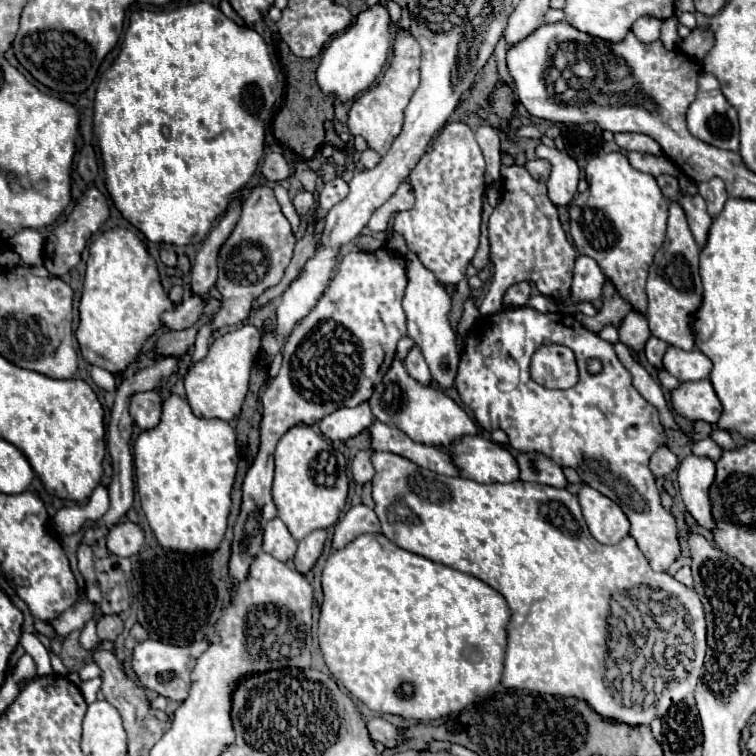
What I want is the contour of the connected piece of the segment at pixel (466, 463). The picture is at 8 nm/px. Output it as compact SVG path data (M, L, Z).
M480 435L464 437L448 451L466 479L478 483L512 483L520 479L520 467L508 447Z

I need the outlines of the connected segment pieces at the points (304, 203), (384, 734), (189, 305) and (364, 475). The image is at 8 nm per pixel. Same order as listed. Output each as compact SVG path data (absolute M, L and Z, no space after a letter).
M300 189L292 203L294 203L298 213L308 213L312 209L312 205L314 205L314 195L310 191L306 191L306 189Z
M374 717L368 721L368 731L370 731L370 737L374 739L374 743L382 743L384 747L398 747L402 741L404 741L404 735L402 735L402 729L394 727L392 723L388 723L386 719L382 717Z
M192 293L188 299L184 299L182 303L178 303L178 305L174 307L174 311L162 315L164 325L166 325L168 329L174 329L174 331L192 327L192 325L204 315L206 301L208 301L208 297L202 297L202 295Z
M368 447L368 449L360 449L354 455L354 459L352 459L352 475L354 475L356 483L362 483L364 485L364 483L372 481L374 473L376 473L376 469L372 465L372 455L374 453L376 451L372 447Z

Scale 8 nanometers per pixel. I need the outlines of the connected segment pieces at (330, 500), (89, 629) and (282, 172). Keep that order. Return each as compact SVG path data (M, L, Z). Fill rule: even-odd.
M294 425L278 441L276 447L276 477L272 497L278 507L278 517L284 521L294 539L304 539L310 531L332 527L348 497L348 473L344 455L324 441L306 425Z
M92 619L82 631L80 631L80 637L78 637L78 641L80 641L80 645L82 645L82 649L92 649L100 639L98 639L98 635L96 635L96 621L98 619Z
M270 153L266 155L264 159L264 165L262 165L262 175L268 179L268 181L282 181L290 175L290 167L288 163L284 161L284 157L280 153Z

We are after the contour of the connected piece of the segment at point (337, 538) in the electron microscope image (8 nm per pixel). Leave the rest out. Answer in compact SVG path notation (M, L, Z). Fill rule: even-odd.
M358 503L350 507L350 511L344 515L342 521L338 521L332 537L332 547L342 549L350 541L354 541L362 533L380 533L380 521L378 515L364 503Z

